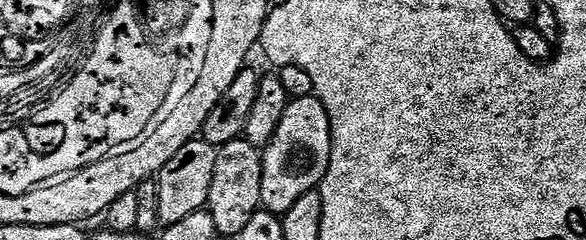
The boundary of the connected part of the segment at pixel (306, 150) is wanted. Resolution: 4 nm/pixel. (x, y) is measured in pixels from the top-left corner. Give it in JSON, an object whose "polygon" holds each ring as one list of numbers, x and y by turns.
{"polygon":[[319,98,291,99,286,112,282,112,282,120,278,120,278,132,274,132,270,144,262,150,261,207,281,216,294,208,298,196,306,196,306,192,319,187,326,176,326,168,330,168,331,151,332,121]]}

